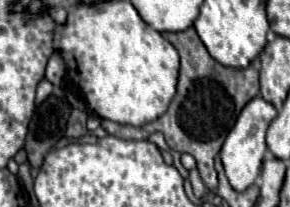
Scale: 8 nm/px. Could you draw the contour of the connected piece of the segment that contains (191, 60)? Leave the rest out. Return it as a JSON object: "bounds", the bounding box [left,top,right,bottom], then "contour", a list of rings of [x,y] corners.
{"bounds":[153,28,259,190],"contour":[[[195,28],[185,32],[165,32],[163,34],[181,56],[177,94],[169,110],[157,118],[153,128],[165,136],[169,148],[177,152],[187,152],[197,160],[197,170],[209,190],[217,188],[217,172],[213,168],[213,158],[219,154],[227,132],[233,128],[243,106],[259,94],[259,70],[251,64],[247,70],[233,70],[215,62],[199,40]]]}

